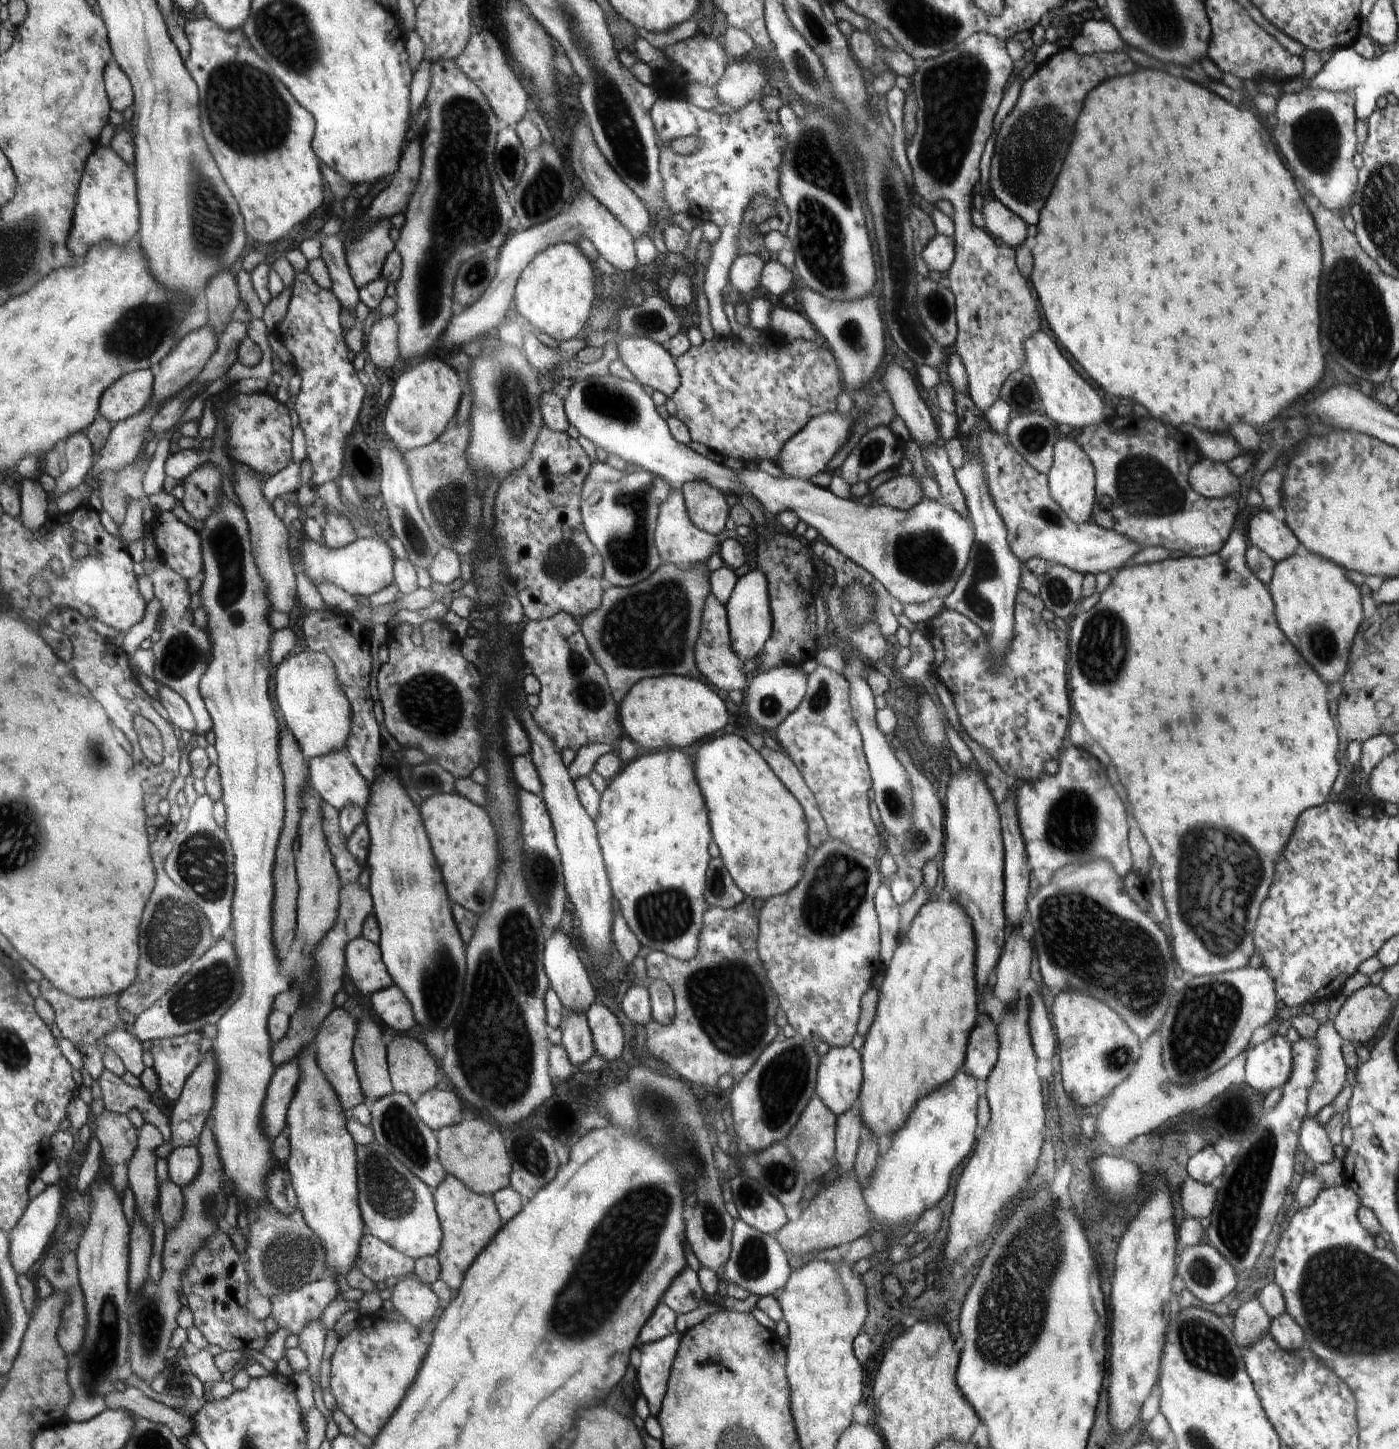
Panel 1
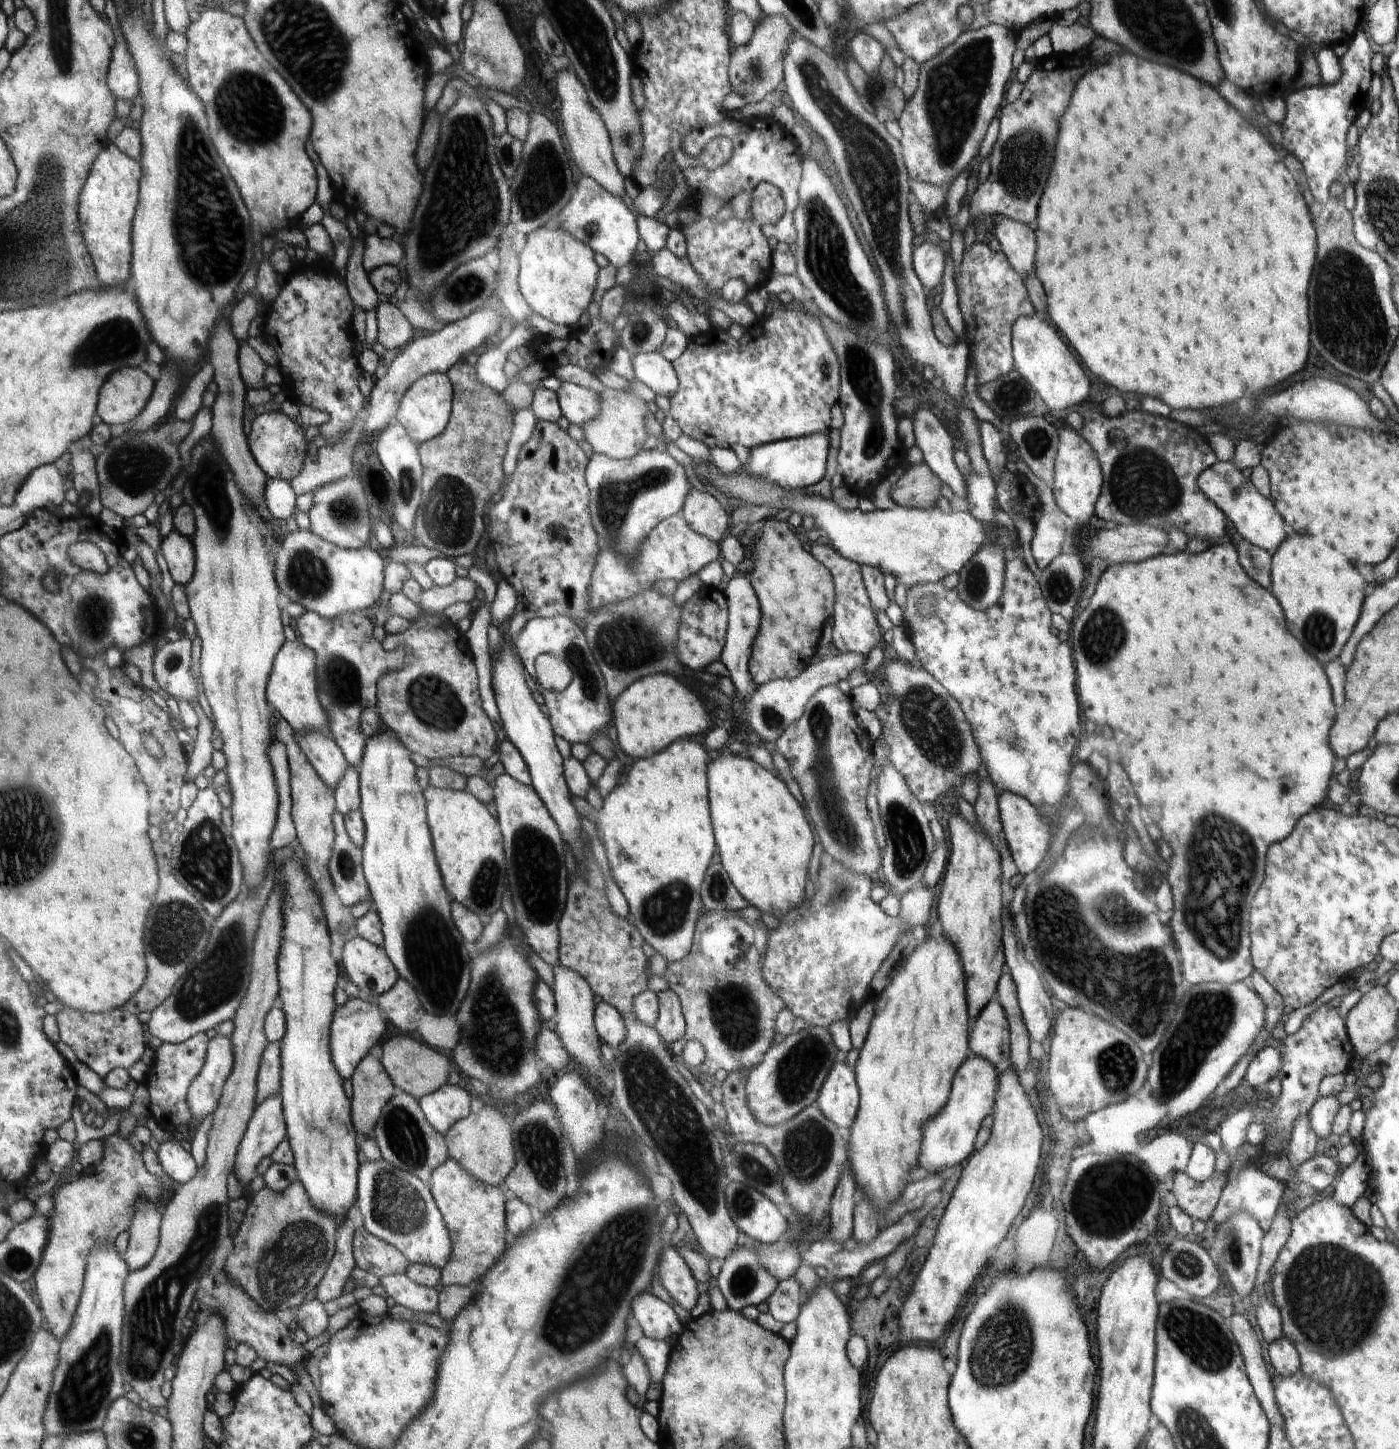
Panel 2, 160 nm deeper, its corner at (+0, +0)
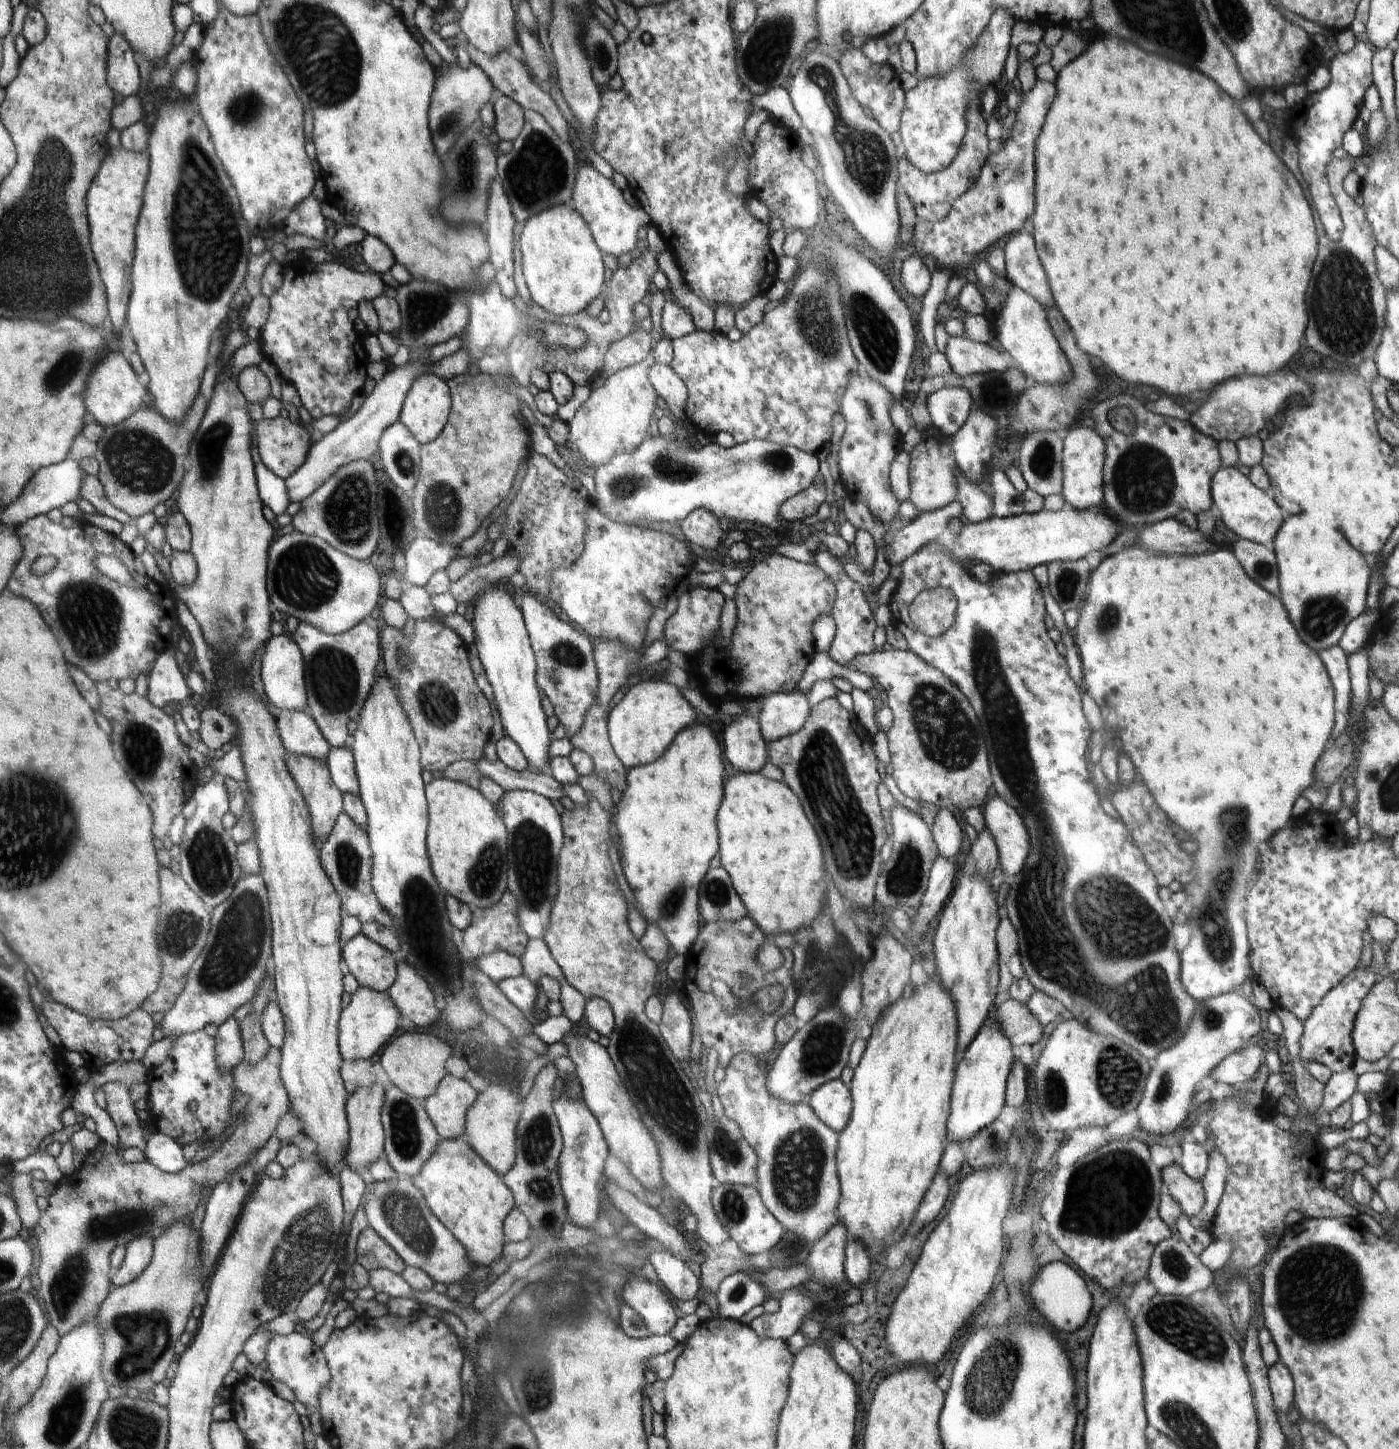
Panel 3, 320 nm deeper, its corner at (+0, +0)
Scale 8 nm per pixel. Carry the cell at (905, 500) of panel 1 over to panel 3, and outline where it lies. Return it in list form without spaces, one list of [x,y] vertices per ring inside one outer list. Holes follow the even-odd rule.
[[[930,426],[922,432],[920,442],[917,442],[909,452],[909,477],[911,495],[908,499],[921,512],[932,512],[944,509],[958,498],[958,482],[955,467],[958,462],[950,446],[952,437],[946,437],[936,427]]]

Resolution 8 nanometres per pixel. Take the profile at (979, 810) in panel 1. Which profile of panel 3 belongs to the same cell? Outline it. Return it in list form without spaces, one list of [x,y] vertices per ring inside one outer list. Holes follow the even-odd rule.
[[[968,866],[958,871],[953,891],[941,909],[941,916],[934,934],[935,972],[939,983],[953,998],[954,1010],[958,1014],[957,1053],[962,1057],[967,1052],[969,1044],[985,1024],[993,1005],[999,998],[1001,990],[1000,955],[997,949],[997,930],[1000,919],[997,917],[998,905],[992,897],[989,882],[980,879],[968,870]]]

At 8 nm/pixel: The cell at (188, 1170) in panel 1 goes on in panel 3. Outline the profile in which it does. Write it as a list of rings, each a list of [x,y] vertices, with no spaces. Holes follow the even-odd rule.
[[[160,1132],[148,1140],[146,1158],[162,1170],[179,1173],[188,1165],[182,1149],[183,1146],[174,1138]]]

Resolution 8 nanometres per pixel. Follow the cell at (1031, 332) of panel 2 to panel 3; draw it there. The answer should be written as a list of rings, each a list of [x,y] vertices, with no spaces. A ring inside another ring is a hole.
[[[1012,284],[1009,288],[1009,295],[1005,298],[1003,310],[999,312],[995,322],[997,332],[994,344],[1000,346],[1013,358],[1021,372],[1031,374],[1036,384],[1065,383],[1074,373],[1068,356],[1056,334],[1052,334],[1050,325],[1045,306],[1039,303],[1028,291]]]

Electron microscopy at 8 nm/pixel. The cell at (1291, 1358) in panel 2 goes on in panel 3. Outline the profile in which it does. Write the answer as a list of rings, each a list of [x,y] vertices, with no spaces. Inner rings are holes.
[[[1279,1360],[1269,1368],[1267,1375],[1277,1415],[1289,1412],[1295,1400],[1295,1386],[1288,1367]]]

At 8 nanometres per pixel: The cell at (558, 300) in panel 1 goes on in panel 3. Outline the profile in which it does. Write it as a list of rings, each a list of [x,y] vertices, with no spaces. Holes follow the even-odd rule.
[[[571,203],[551,206],[525,220],[520,246],[526,286],[538,306],[562,316],[582,312],[598,298],[606,272],[602,250],[586,218]]]

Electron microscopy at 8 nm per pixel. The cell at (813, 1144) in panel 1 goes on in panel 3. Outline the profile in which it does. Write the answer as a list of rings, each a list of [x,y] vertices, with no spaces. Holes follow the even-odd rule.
[[[738,1053],[733,1060],[725,1066],[724,1080],[716,1085],[717,1095],[719,1096],[724,1108],[724,1114],[734,1122],[738,1123],[746,1142],[749,1143],[757,1153],[757,1183],[755,1186],[761,1193],[761,1198],[764,1200],[765,1205],[774,1215],[774,1218],[781,1222],[781,1225],[785,1227],[785,1230],[790,1230],[790,1232],[794,1232],[794,1234],[800,1236],[800,1238],[804,1238],[804,1240],[808,1240],[808,1242],[814,1242],[816,1244],[816,1242],[820,1241],[821,1238],[824,1237],[839,1220],[837,1217],[837,1204],[841,1198],[841,1181],[838,1178],[835,1156],[837,1146],[840,1144],[840,1134],[829,1126],[826,1126],[826,1123],[822,1122],[822,1120],[818,1118],[816,1111],[810,1106],[810,1103],[806,1098],[802,1097],[801,1101],[795,1103],[787,1103],[782,1099],[773,1097],[767,1089],[766,1077],[768,1072],[760,1069],[760,1066],[758,1065],[760,1061],[761,1058],[757,1058],[753,1054]]]

